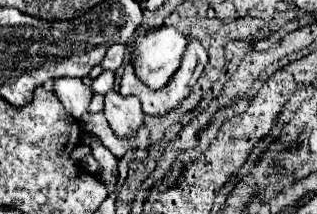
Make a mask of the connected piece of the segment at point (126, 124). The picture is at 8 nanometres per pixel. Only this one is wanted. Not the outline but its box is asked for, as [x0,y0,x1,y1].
[103,91,143,137]

